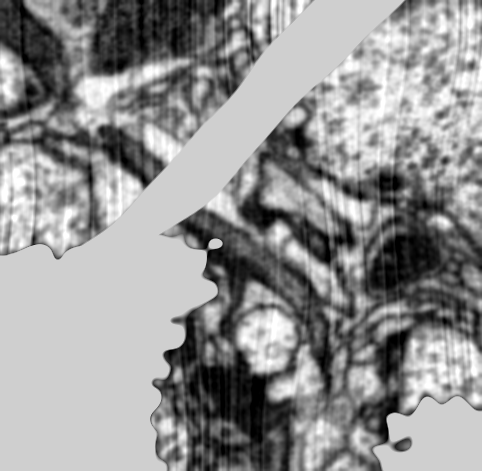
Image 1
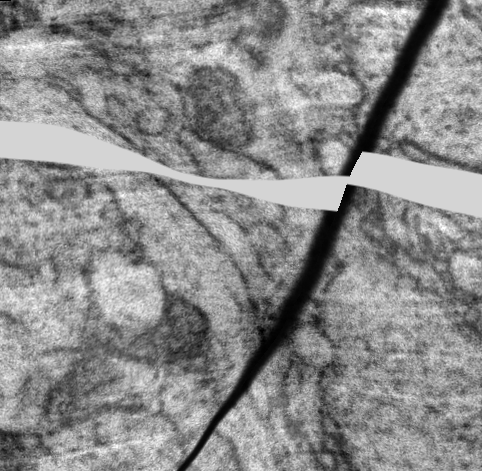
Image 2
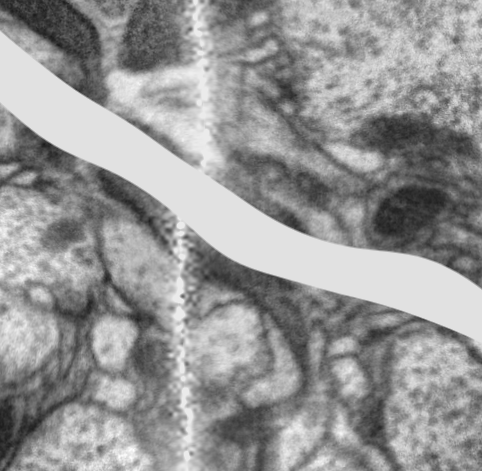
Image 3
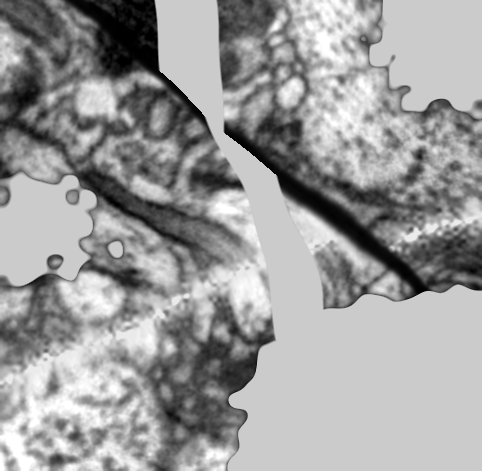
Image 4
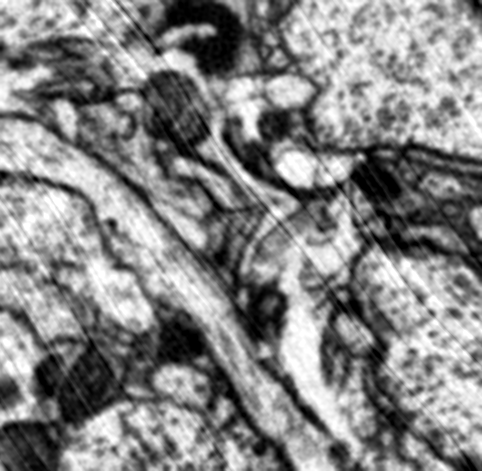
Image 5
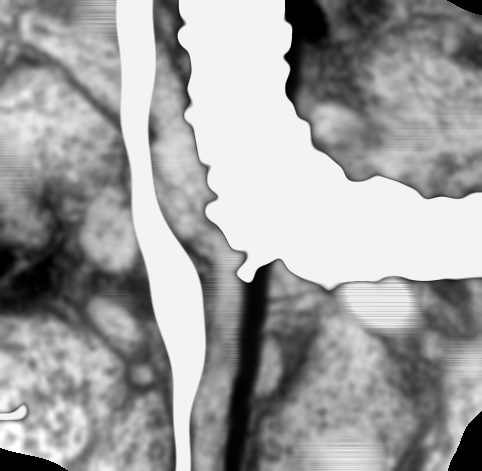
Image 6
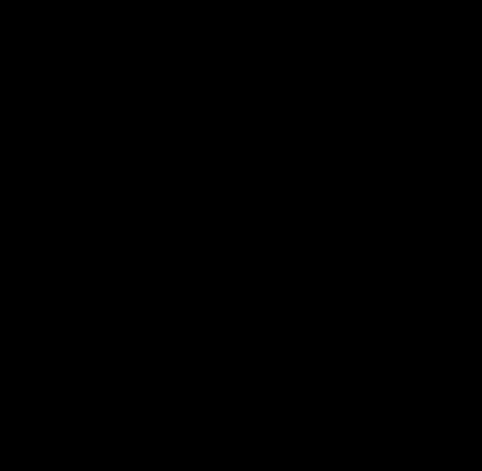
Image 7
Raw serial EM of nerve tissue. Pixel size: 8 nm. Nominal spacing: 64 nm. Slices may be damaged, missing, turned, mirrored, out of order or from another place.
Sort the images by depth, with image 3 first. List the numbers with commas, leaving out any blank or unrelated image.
3, 1, 4, 6, 5, 2

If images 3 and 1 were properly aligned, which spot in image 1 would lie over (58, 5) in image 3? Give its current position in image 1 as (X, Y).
(22, 18)

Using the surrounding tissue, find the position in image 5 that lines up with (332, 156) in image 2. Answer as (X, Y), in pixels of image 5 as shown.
(291, 164)

